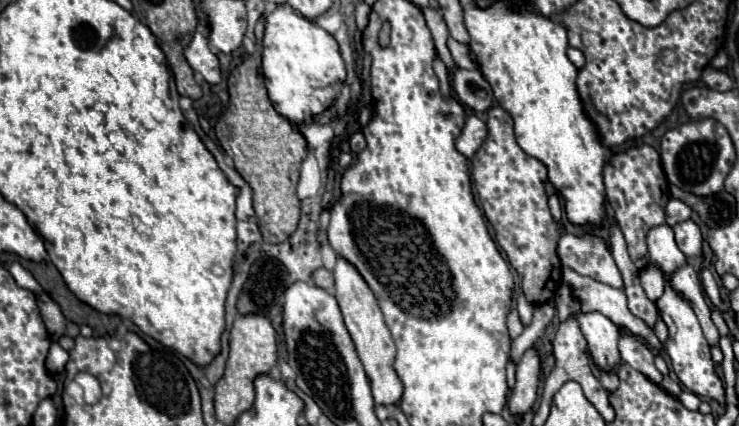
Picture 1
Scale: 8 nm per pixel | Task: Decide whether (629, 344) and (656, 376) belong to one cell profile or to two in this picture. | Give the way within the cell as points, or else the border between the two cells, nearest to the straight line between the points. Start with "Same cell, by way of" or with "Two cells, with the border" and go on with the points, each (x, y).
Same cell, by way of (629, 354)

